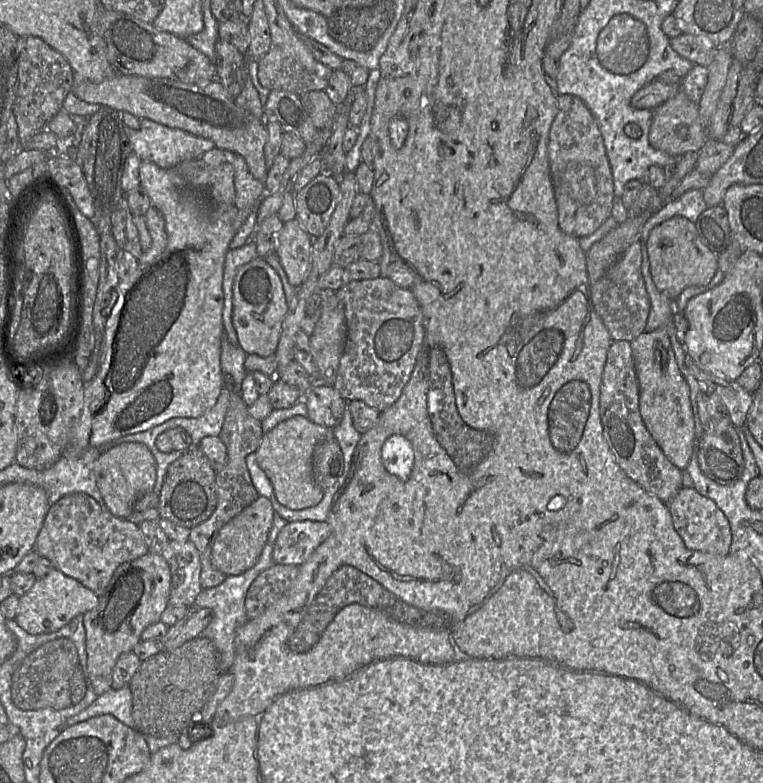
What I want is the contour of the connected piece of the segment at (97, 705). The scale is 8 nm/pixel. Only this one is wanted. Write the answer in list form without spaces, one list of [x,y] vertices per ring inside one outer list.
[[[129,686],[119,690],[110,689],[98,696],[86,709],[67,719],[66,726],[71,726],[104,714],[110,714],[124,725],[134,729],[132,693]]]

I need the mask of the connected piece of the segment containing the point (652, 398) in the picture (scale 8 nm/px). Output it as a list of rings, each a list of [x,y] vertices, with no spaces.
[[[667,327],[643,332],[630,343],[639,387],[642,420],[664,455],[683,471],[695,452],[695,420],[691,410],[689,386],[679,371]]]

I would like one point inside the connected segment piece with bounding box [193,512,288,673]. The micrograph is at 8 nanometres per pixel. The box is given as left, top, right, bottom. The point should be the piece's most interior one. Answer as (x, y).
(227, 600)

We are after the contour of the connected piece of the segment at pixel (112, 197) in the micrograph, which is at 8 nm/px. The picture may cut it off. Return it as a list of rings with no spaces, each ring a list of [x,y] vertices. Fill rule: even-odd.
[[[102,107],[91,115],[87,124],[79,130],[77,162],[82,168],[93,201],[94,216],[91,220],[99,235],[111,233],[112,213],[120,199],[125,197],[121,187],[121,177],[132,149],[124,125],[121,112]]]

